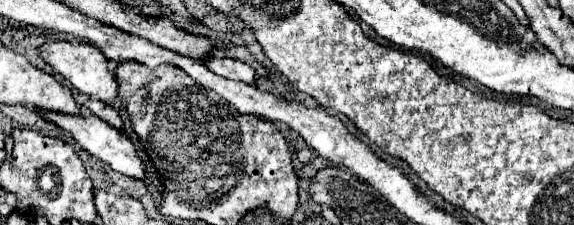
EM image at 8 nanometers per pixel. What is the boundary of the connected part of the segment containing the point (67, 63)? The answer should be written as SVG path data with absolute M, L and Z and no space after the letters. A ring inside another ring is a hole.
M52 41L52 43L44 43L38 49L40 57L56 71L60 73L64 79L68 79L78 91L100 99L100 101L108 101L118 97L118 83L114 73L108 67L108 59L92 45L88 43L70 43L70 41Z

